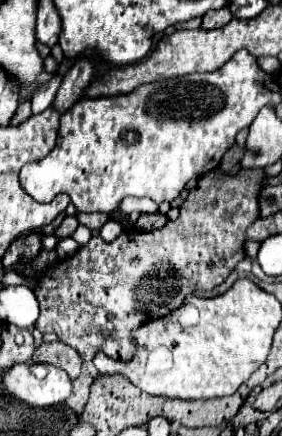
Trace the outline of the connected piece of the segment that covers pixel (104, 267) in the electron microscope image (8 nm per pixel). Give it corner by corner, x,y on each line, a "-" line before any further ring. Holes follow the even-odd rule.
241,168
235,176
213,170
199,178
195,190
189,190
189,196
179,208
177,220
169,220
159,230
123,232
113,242
105,242
101,236
93,236
87,244
79,246
73,256
65,258
63,262
59,260
43,270
31,268
33,258
21,258
21,268
17,270
17,274
37,280
37,286
33,286
33,294
39,300
41,314
35,322
35,330
57,334
59,342
75,348
83,362
91,362
97,352
119,360
133,358
137,348
131,330
149,320
165,318
167,314
177,310
187,296
195,292
213,290
215,286
225,282
237,262
247,258
243,250
243,244
247,240
245,230
259,218
259,194
265,180
265,170
-
153,268
173,268
173,274
153,274

